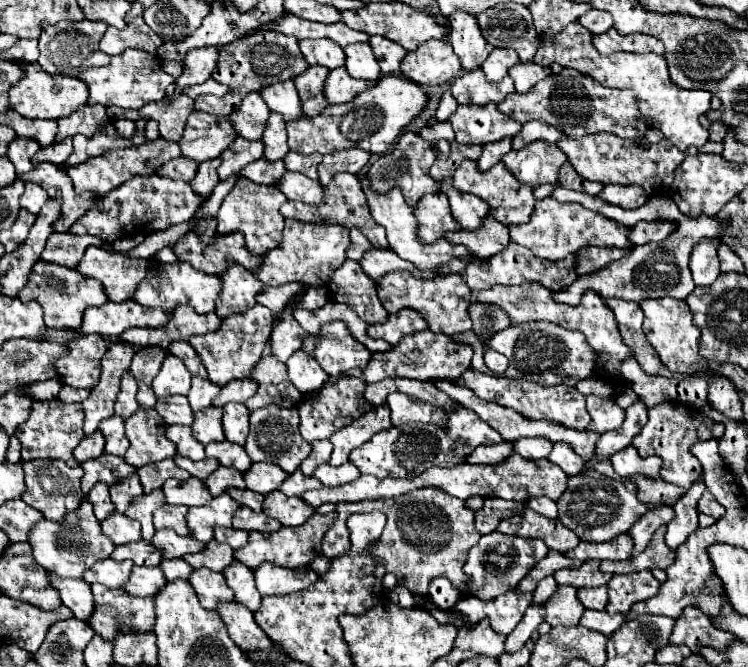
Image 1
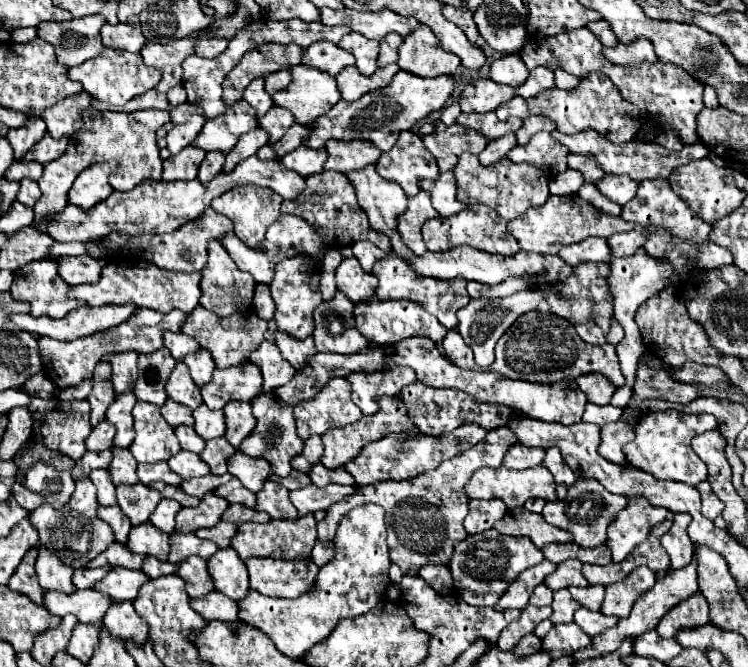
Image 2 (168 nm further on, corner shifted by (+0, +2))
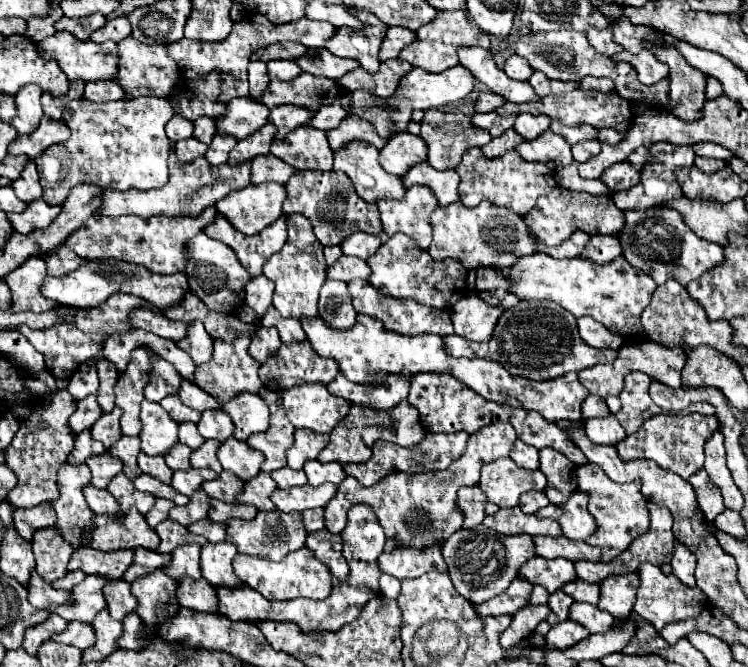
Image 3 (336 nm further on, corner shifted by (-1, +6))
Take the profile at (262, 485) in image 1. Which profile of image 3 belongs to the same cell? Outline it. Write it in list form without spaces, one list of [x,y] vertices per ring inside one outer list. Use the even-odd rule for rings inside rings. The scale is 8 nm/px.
[[[229,437],[217,451],[219,463],[225,471],[233,471],[239,479],[253,479],[261,471],[265,455],[257,449],[251,449],[245,441]]]

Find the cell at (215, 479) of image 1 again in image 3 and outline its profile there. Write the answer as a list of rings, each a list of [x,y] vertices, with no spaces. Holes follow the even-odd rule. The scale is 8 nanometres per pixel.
[[[209,469],[175,471],[175,473],[173,473],[173,481],[171,481],[171,485],[173,485],[179,493],[191,497],[191,495],[201,487],[203,481],[207,481],[207,479],[215,479],[215,477],[217,477],[217,473],[215,473],[215,471],[209,471]]]

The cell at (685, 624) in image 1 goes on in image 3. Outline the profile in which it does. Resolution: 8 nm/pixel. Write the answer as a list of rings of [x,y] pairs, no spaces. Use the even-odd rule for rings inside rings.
[[[643,563],[639,567],[639,579],[641,579],[641,585],[637,589],[637,601],[635,601],[633,611],[641,619],[649,621],[657,631],[661,631],[663,627],[675,621],[697,619],[697,615],[701,615],[701,611],[709,603],[705,593],[699,587],[685,587],[685,583],[681,583],[675,575],[663,575],[657,565]]]

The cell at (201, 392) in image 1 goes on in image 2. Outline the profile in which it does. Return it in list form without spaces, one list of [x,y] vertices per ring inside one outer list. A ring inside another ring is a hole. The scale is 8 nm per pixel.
[[[198,349],[194,353],[188,353],[184,357],[184,363],[188,365],[190,375],[192,375],[192,379],[194,379],[194,383],[198,387],[206,385],[212,379],[212,371],[216,369],[216,365],[212,363],[212,355],[210,355],[208,349]]]

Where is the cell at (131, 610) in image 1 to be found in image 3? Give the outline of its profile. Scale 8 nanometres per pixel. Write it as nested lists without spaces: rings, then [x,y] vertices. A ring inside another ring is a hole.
[[[35,571],[29,579],[29,603],[37,609],[49,609],[53,605],[69,603],[69,591],[57,591],[49,583],[45,583]]]

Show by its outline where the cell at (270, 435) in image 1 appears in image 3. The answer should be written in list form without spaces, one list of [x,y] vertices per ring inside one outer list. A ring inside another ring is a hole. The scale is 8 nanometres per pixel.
[[[261,389],[259,395],[261,395],[261,399],[265,399],[265,403],[271,411],[271,421],[269,421],[269,429],[265,433],[251,435],[247,439],[247,443],[249,443],[249,447],[265,453],[265,461],[263,461],[261,469],[273,471],[273,469],[281,469],[287,465],[285,451],[293,445],[295,427],[289,423],[285,409],[281,407],[279,393],[271,391],[271,389]]]

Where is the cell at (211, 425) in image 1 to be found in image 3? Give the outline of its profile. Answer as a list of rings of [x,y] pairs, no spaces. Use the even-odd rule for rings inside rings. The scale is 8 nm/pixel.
[[[213,409],[213,411],[203,411],[201,419],[197,423],[199,433],[205,439],[219,439],[225,441],[233,435],[233,421],[229,415],[225,415],[221,409]]]

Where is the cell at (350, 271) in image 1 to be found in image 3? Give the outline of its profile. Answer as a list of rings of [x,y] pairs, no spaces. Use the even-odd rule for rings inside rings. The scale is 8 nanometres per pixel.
[[[341,255],[331,269],[327,269],[327,277],[341,279],[345,283],[353,279],[369,279],[369,265],[357,257]]]

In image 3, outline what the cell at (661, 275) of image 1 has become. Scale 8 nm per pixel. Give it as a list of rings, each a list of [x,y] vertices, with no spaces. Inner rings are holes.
[[[469,293],[461,297],[451,311],[451,321],[457,335],[463,335],[465,339],[487,343],[493,337],[493,327],[497,325],[497,319],[501,317],[503,307],[489,307],[481,297],[475,293]]]

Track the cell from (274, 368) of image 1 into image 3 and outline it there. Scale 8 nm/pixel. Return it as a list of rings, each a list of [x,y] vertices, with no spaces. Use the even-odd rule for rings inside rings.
[[[259,327],[257,333],[253,335],[253,341],[249,345],[249,355],[261,363],[265,363],[265,359],[277,355],[277,347],[281,347],[281,339],[277,335],[275,327]]]

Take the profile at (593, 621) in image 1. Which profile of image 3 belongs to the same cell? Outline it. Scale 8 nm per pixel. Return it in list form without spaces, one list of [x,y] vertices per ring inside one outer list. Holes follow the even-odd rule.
[[[573,603],[569,611],[569,619],[581,623],[589,633],[605,633],[613,627],[615,619],[607,611],[601,611],[589,603]]]

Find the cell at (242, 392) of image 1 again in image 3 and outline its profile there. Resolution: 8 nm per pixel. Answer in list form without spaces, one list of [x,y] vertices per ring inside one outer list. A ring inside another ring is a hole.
[[[237,337],[233,343],[223,343],[223,341],[215,341],[215,351],[209,363],[205,363],[205,391],[211,393],[221,405],[229,399],[233,399],[233,395],[249,391],[249,393],[257,393],[263,383],[257,375],[261,363],[257,363],[255,359],[251,359],[251,355],[247,353],[247,347],[251,343],[251,337]]]

